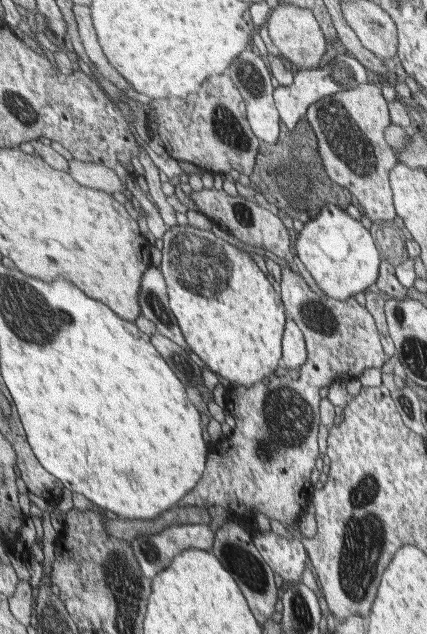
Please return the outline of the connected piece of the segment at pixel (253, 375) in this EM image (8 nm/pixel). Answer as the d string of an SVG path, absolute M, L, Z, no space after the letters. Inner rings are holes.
M192 228L176 231L176 236L169 238L169 262L165 258L163 272L168 280L171 306L184 335L193 351L213 371L233 384L247 387L262 383L269 374L275 373L283 360L283 338L288 311L283 295L279 294L269 276L259 268L249 250L244 251L234 240L227 244L227 236L221 240L221 232L218 230ZM203 238L205 242L217 240L219 244L223 244L229 258L239 266L239 274L233 266L231 286L218 286L214 290L219 293L217 298L203 298L201 294L195 294L187 288L191 286L191 252L203 252L203 246L209 246L203 244Z

